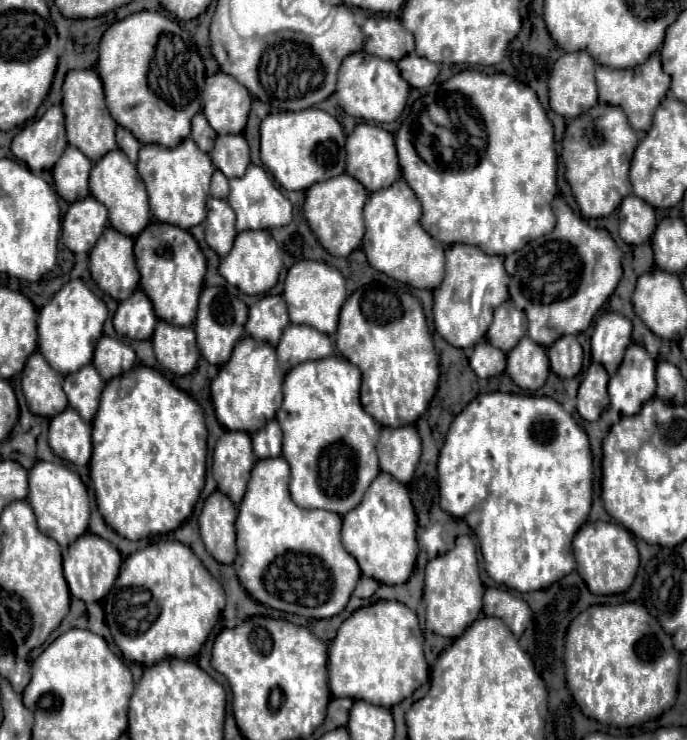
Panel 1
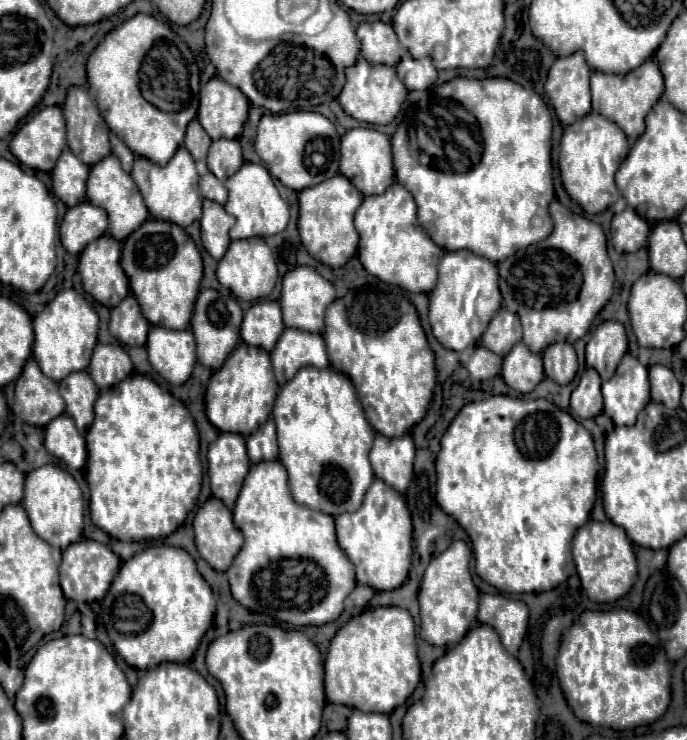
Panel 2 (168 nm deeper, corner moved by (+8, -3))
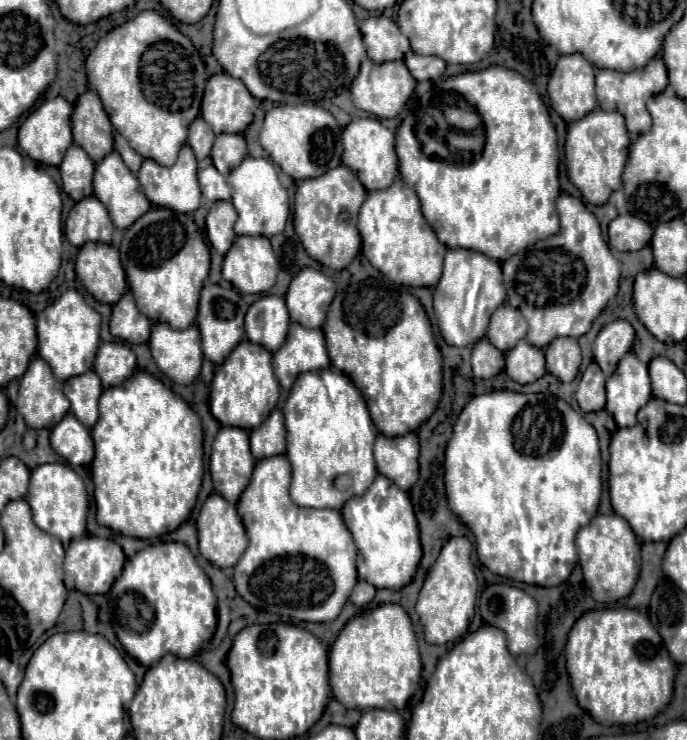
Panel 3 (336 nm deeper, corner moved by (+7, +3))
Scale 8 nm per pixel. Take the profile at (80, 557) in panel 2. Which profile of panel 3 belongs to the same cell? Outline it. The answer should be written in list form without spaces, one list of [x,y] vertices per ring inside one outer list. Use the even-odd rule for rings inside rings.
[[[84,536],[78,540],[72,540],[66,558],[64,558],[64,572],[66,572],[66,586],[68,578],[72,580],[72,588],[82,594],[106,594],[114,580],[120,576],[124,566],[124,552],[114,540],[98,538],[98,536]]]

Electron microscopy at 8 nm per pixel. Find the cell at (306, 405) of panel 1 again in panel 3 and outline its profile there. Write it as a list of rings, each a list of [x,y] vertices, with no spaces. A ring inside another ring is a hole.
[[[332,368],[300,374],[290,388],[290,394],[282,406],[282,414],[284,414],[284,424],[288,432],[286,456],[292,464],[290,498],[298,506],[340,510],[348,502],[348,498],[360,496],[364,494],[364,490],[368,490],[368,486],[376,478],[372,446],[374,446],[374,438],[378,430],[370,420],[368,406],[360,390],[352,384],[352,380],[346,374],[336,372]]]

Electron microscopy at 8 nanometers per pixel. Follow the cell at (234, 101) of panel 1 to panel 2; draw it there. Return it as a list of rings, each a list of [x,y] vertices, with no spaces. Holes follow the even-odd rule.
[[[213,76],[201,88],[197,120],[213,140],[237,138],[247,120],[247,112],[249,100],[239,92],[239,88],[227,84],[223,78]]]

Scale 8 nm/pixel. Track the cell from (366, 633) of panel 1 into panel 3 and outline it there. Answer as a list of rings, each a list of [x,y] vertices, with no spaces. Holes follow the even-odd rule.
[[[380,604],[370,612],[358,614],[342,628],[338,638],[334,640],[330,654],[328,654],[328,666],[330,666],[330,688],[338,702],[342,702],[346,708],[384,708],[384,710],[402,710],[408,702],[408,698],[414,694],[420,682],[420,652],[416,644],[416,634],[412,630],[410,616],[400,604]]]

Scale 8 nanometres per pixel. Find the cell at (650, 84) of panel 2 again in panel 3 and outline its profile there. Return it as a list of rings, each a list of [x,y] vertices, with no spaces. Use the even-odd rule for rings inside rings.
[[[652,58],[652,62],[648,62],[648,66],[640,68],[640,70],[632,70],[632,72],[616,72],[616,70],[596,70],[596,98],[598,98],[598,106],[602,110],[616,110],[620,114],[624,114],[626,118],[626,126],[630,136],[640,136],[644,132],[650,130],[652,118],[646,110],[646,100],[654,94],[660,94],[668,84],[666,78],[666,66],[662,62],[662,58]]]

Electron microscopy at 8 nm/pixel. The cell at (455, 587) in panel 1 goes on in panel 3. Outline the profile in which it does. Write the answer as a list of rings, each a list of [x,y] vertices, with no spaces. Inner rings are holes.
[[[466,536],[450,538],[442,546],[434,566],[428,570],[428,576],[424,580],[424,586],[416,602],[416,612],[424,626],[424,638],[430,644],[454,642],[468,632],[478,596],[478,582],[470,554],[472,554],[472,542]]]

